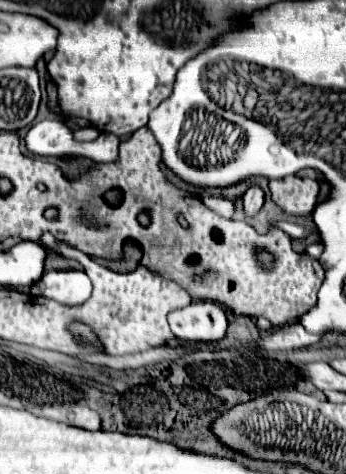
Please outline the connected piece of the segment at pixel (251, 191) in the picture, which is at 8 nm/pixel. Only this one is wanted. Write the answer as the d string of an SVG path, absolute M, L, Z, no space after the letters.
M249 186L247 192L243 194L243 206L245 206L245 214L247 216L255 216L259 212L259 208L263 206L263 190L259 186Z

